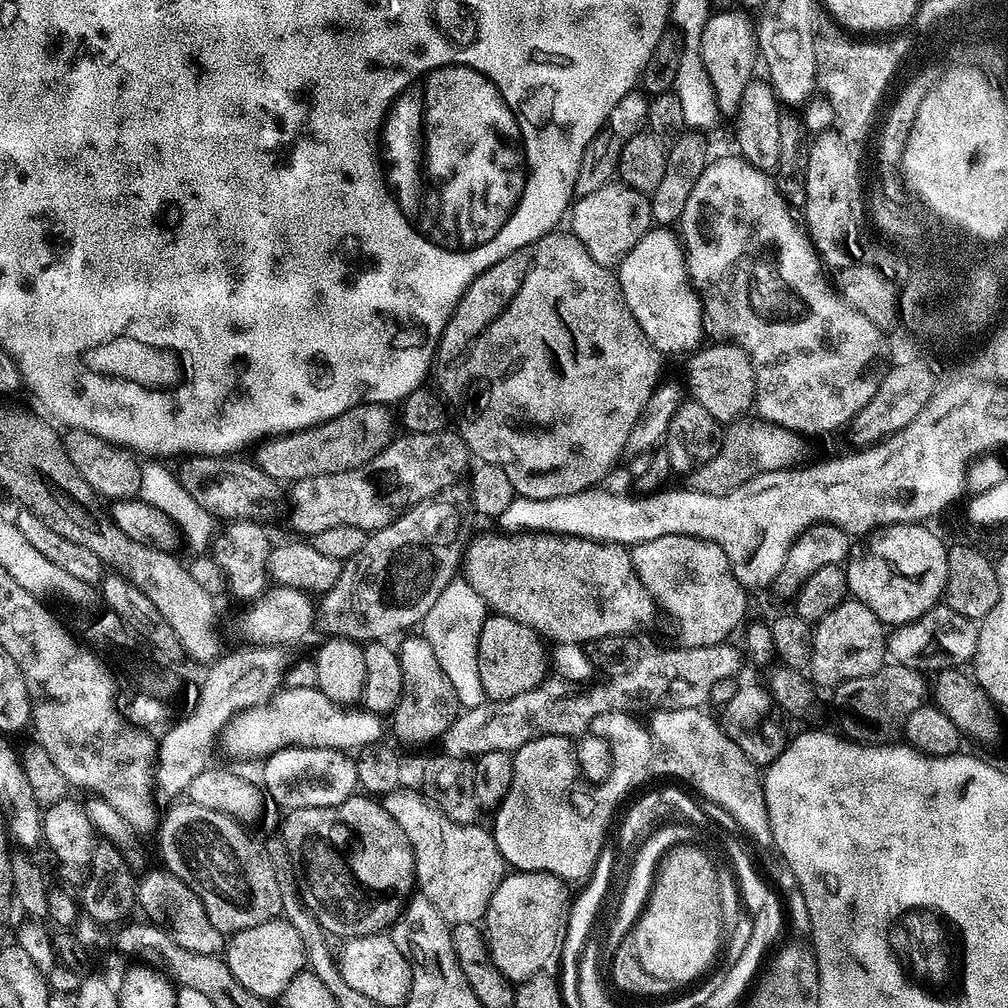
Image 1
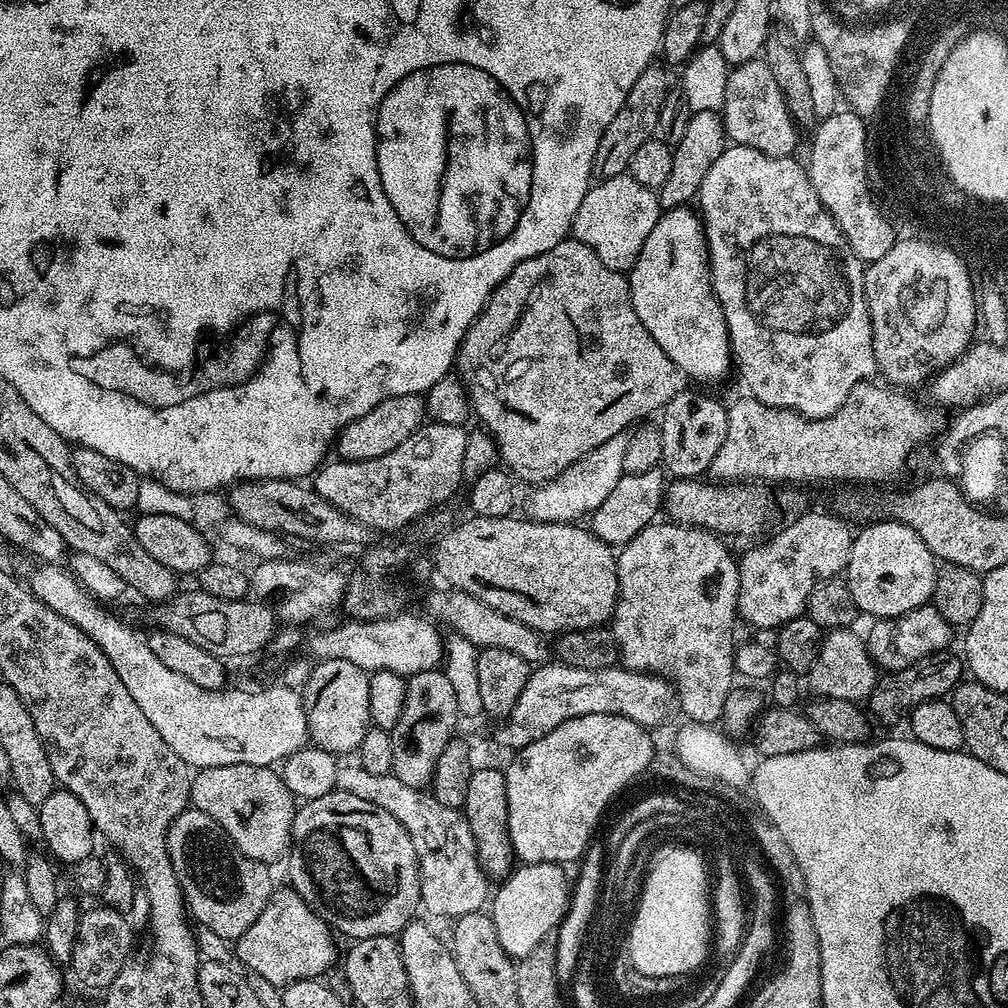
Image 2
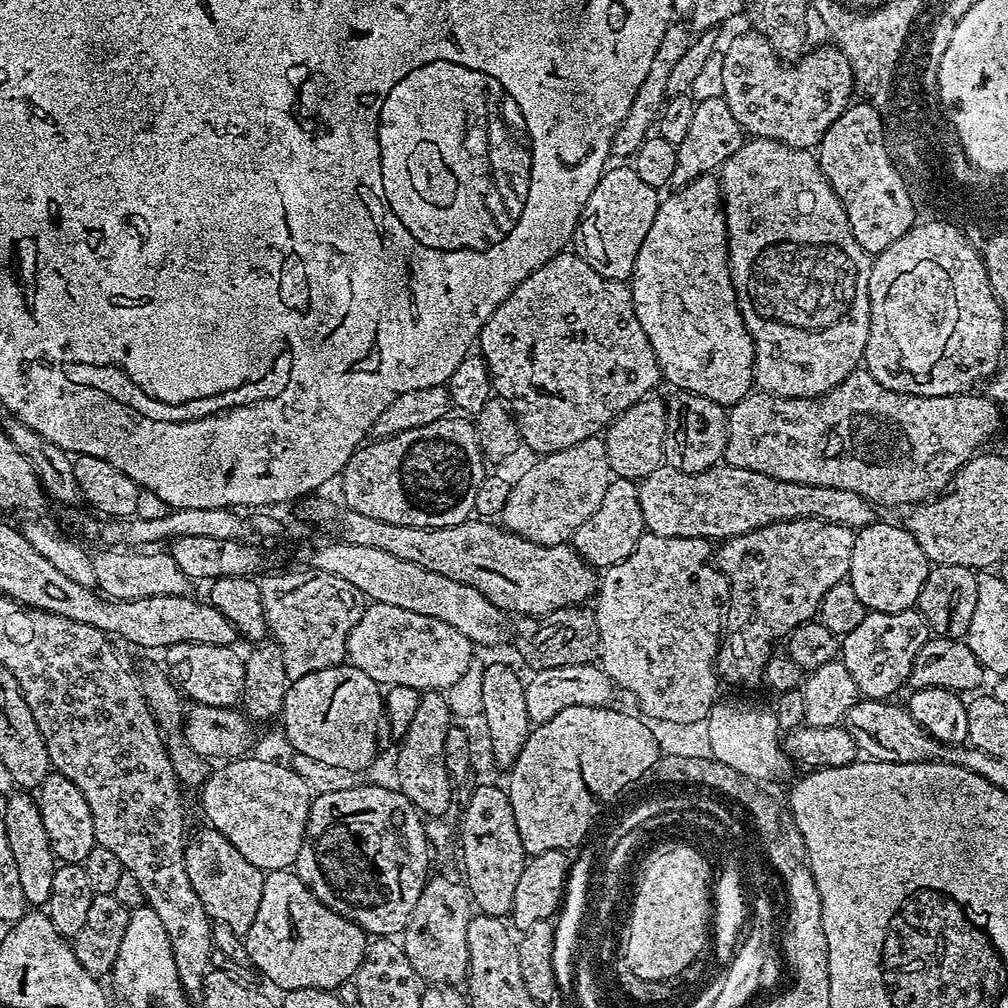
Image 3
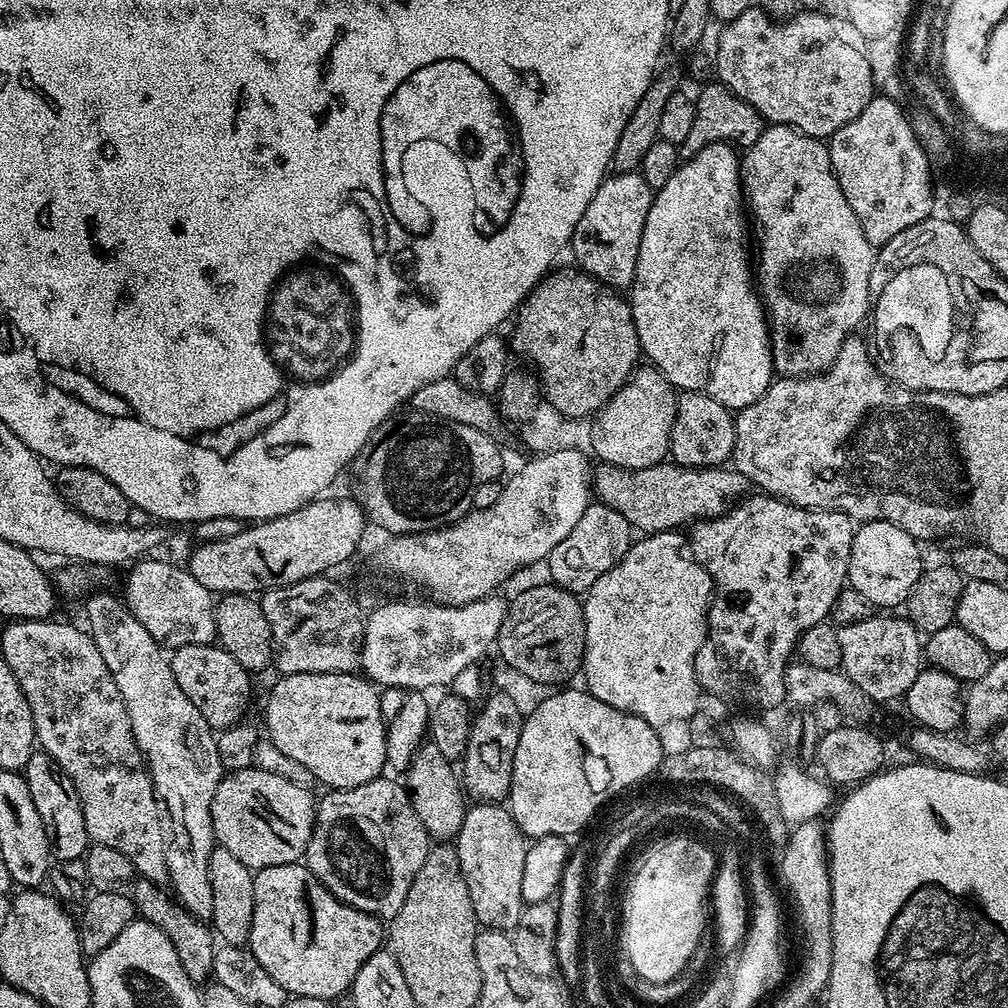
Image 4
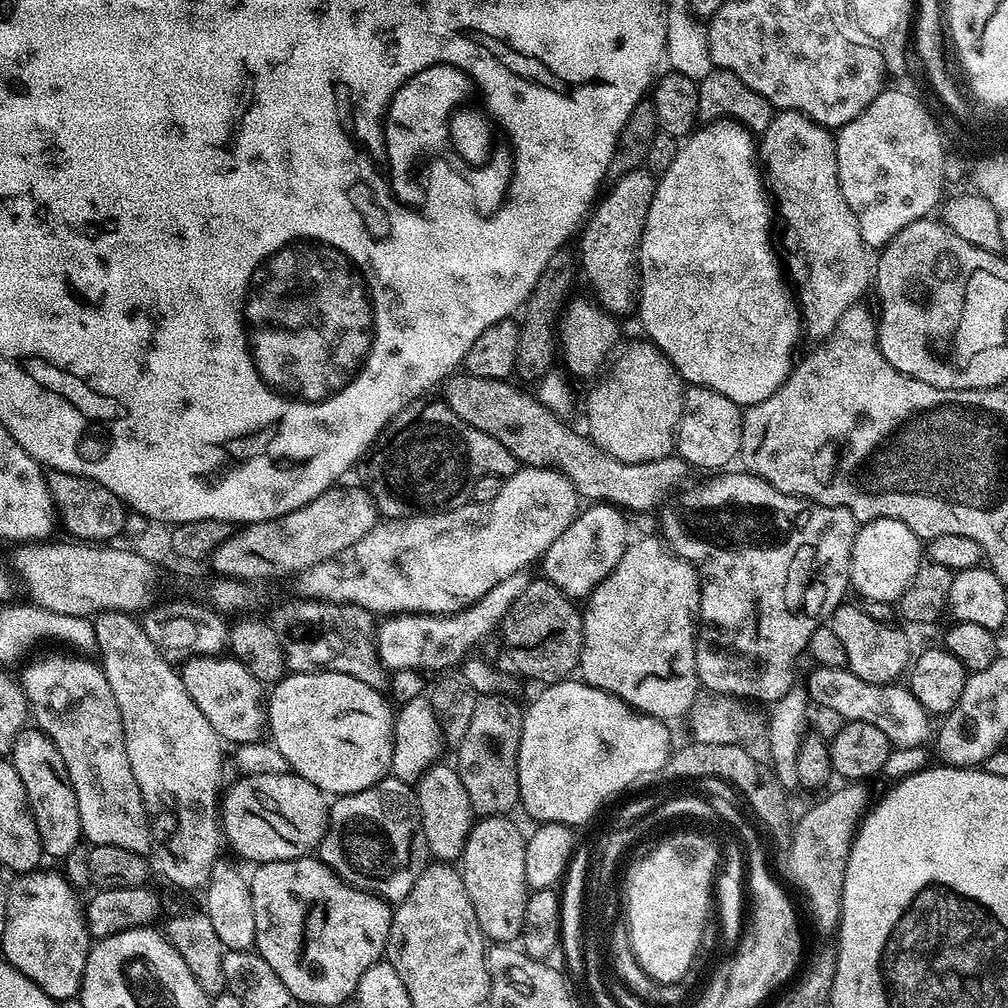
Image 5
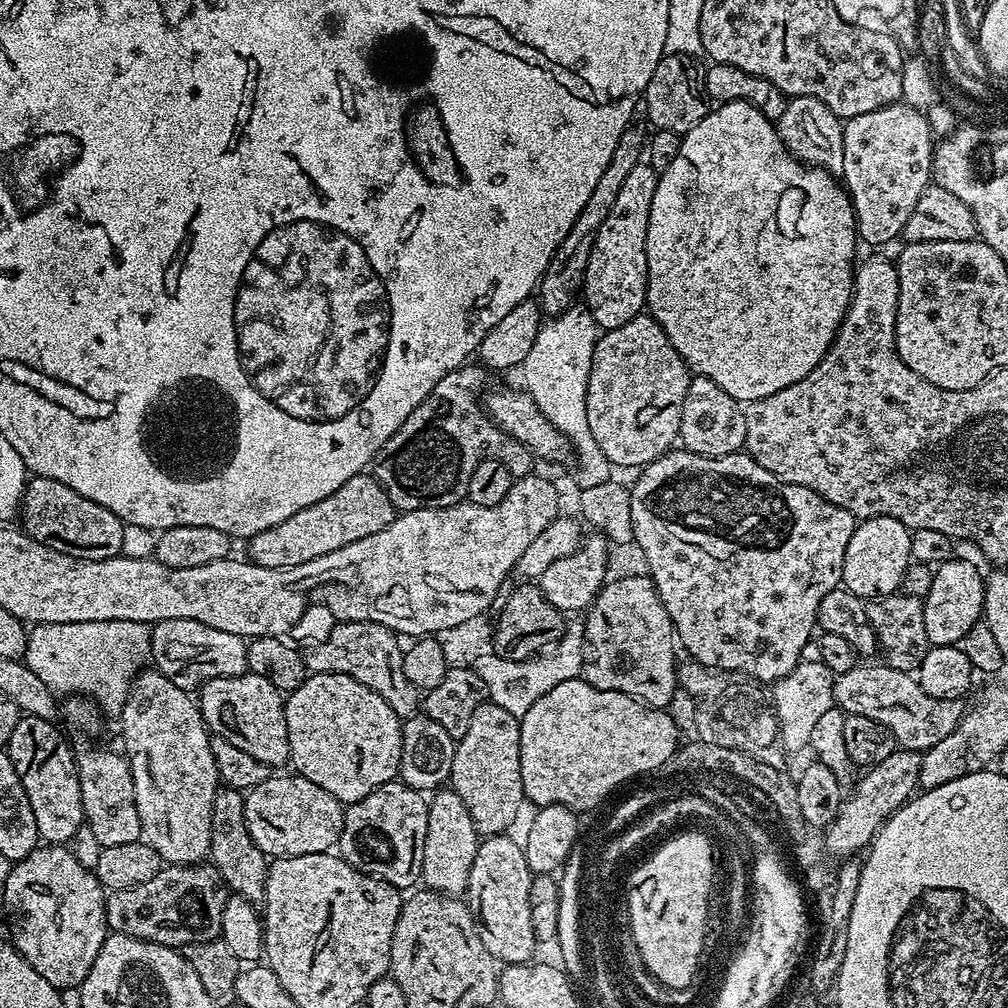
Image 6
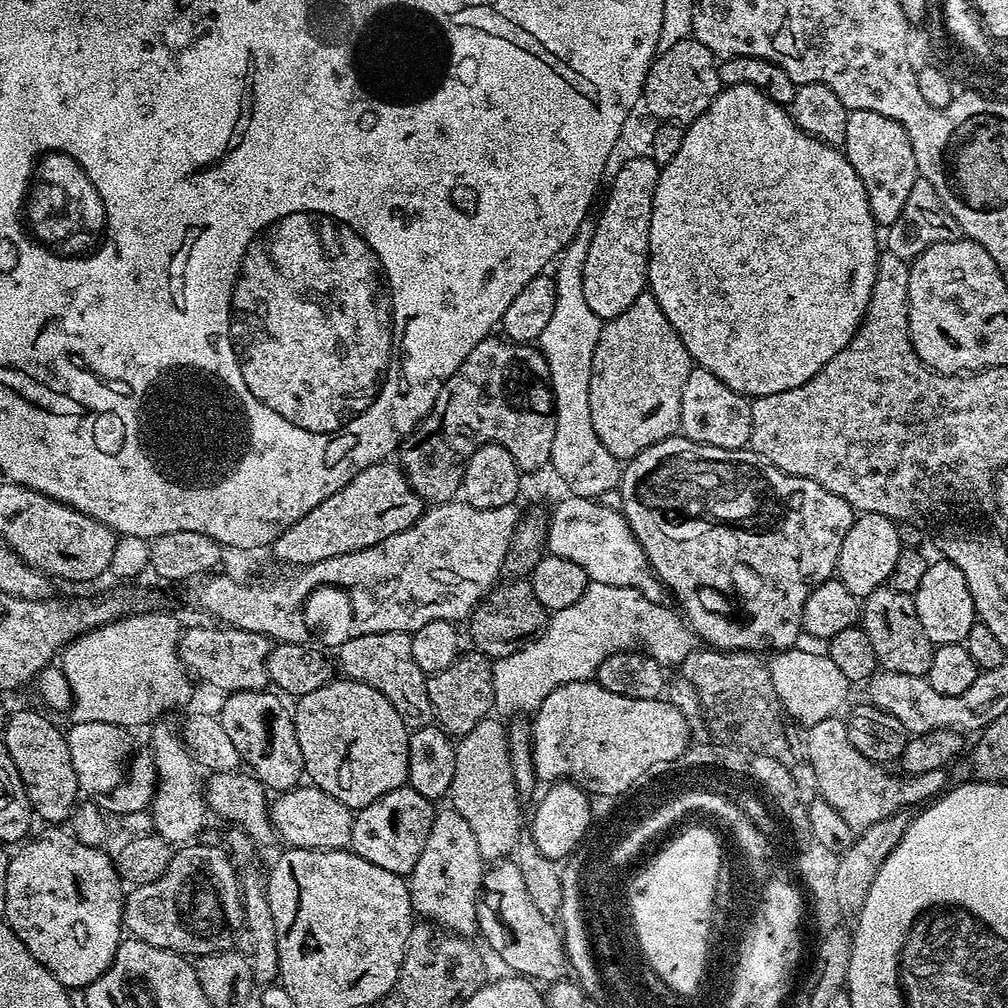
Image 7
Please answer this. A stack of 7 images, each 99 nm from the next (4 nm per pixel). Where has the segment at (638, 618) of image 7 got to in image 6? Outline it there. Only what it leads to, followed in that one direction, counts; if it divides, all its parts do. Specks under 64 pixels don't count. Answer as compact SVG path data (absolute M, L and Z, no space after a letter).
M569 623L555 644L529 660L511 660L490 651L478 658L474 667L478 678L482 678L487 699L519 718L538 702L538 698L542 698L542 694L554 690L554 686L562 686L562 682L577 679L583 673L585 651L583 627L579 623Z

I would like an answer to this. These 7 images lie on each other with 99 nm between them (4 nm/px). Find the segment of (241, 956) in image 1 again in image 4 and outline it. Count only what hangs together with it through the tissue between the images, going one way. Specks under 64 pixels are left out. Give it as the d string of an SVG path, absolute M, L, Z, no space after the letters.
M303 862L255 869L252 881L254 914L247 947L266 973L282 986L289 997L305 996L335 1001L337 996L345 995L351 989L358 970L362 970L366 958L381 951L386 940L385 925L377 917L330 894L330 890L318 882L316 875Z

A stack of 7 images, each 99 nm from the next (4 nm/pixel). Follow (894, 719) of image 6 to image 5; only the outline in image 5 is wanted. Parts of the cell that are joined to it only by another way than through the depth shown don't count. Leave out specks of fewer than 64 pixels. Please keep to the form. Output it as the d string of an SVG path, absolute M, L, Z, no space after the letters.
M816 666L811 670L813 672L808 676L806 691L808 699L813 705L829 708L830 710L838 710L838 714L842 714L842 718L846 722L849 720L861 720L862 722L870 722L870 726L878 726L878 730L882 730L882 734L886 734L886 738L897 749L916 748L928 735L928 739L933 735L933 717L924 709L922 702L918 702L918 698L914 698L914 694L903 683L876 684L873 680L864 680L858 674L848 671L847 667L822 668Z

